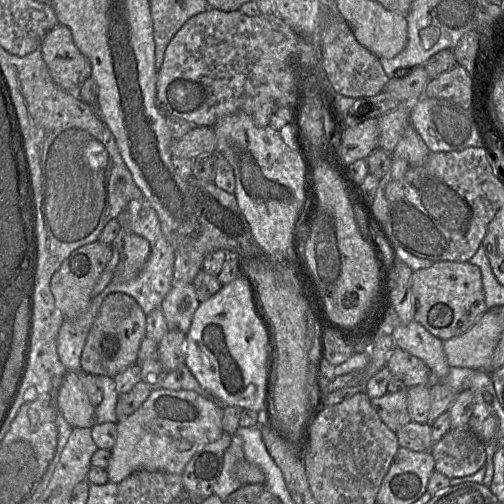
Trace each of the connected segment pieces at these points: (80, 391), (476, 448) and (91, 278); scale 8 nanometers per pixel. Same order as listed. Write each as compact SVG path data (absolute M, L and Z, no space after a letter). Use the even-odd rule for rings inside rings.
M67 372L58 394L58 406L73 428L90 428L95 424L95 409L81 381L81 373Z
M468 426L449 430L430 452L435 471L449 479L472 475L486 462L485 445Z
M96 241L76 249L62 262L52 277L51 291L55 305L64 319L74 319L88 309L92 300L92 291L111 257L111 244Z

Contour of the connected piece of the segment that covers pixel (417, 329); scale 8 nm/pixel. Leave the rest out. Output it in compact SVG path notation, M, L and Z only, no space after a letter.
M415 320L398 325L391 331L395 346L421 359L436 378L445 378L450 366L447 362L443 341L433 336Z

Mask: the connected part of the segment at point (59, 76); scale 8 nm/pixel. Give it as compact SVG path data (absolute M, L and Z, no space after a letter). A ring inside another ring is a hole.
M57 24L43 38L39 50L55 84L76 92L91 77L91 65L74 43L68 27Z

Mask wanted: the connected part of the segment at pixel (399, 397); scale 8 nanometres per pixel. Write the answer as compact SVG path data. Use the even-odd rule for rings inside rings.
M407 390L388 392L382 397L372 398L370 403L383 423L395 433L411 422L407 409Z

